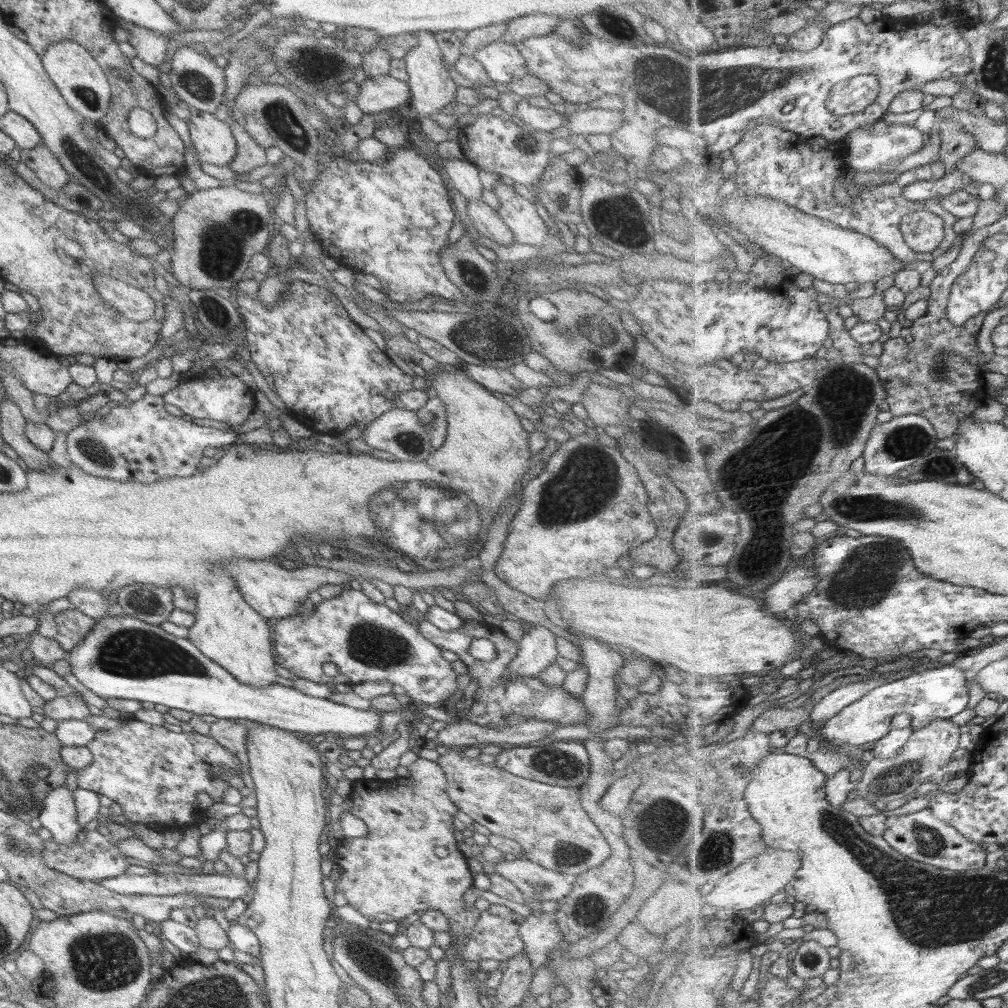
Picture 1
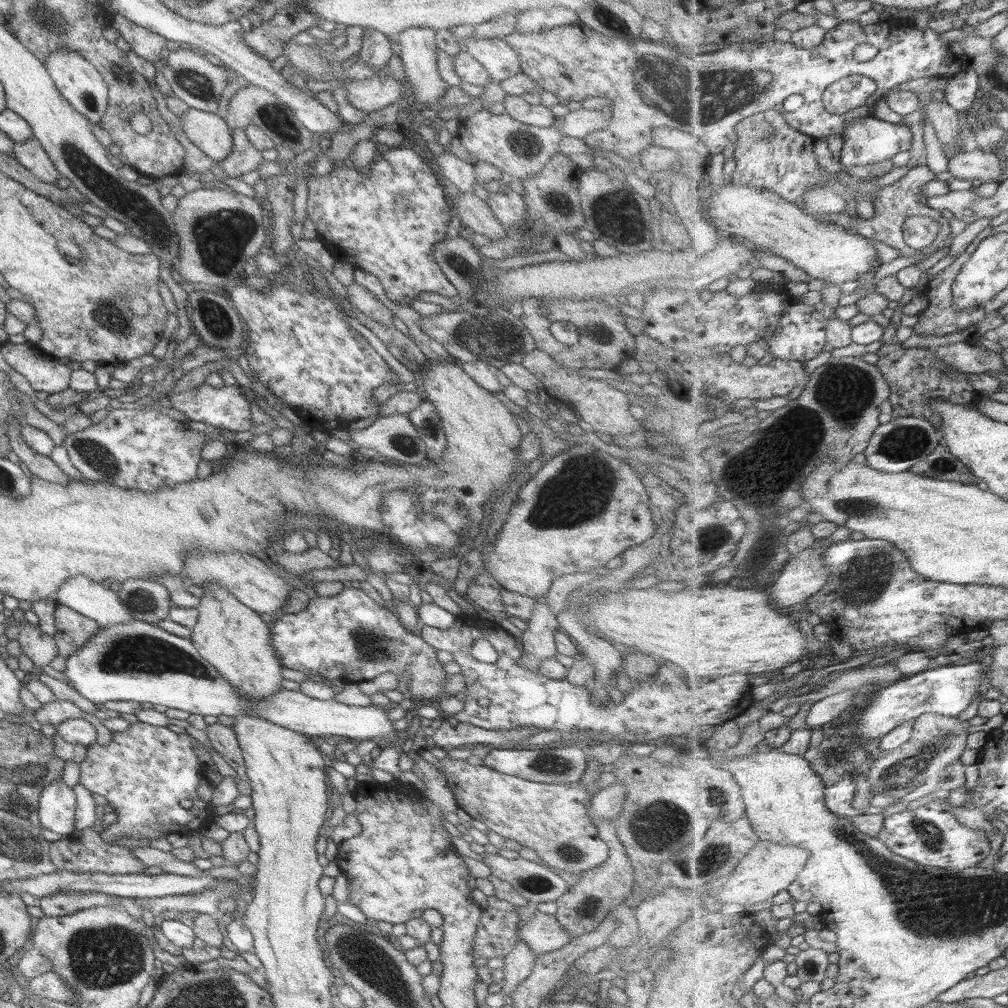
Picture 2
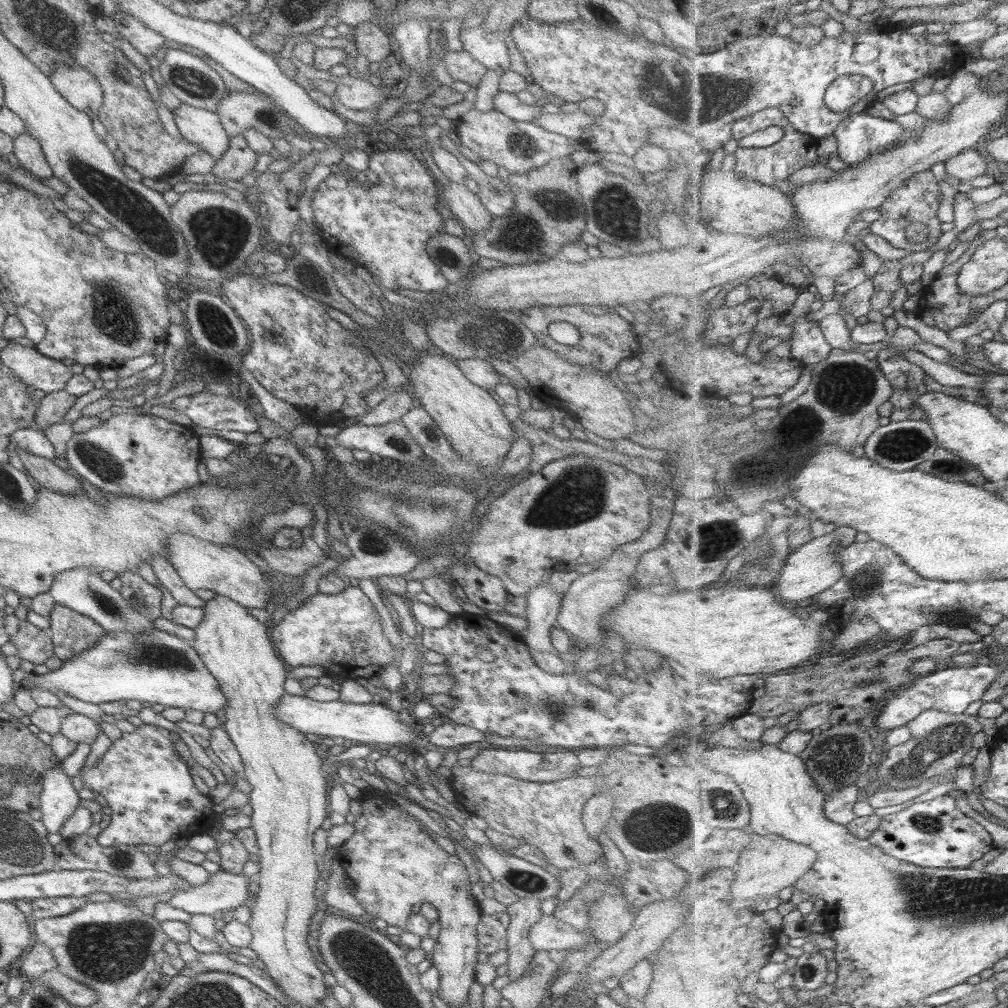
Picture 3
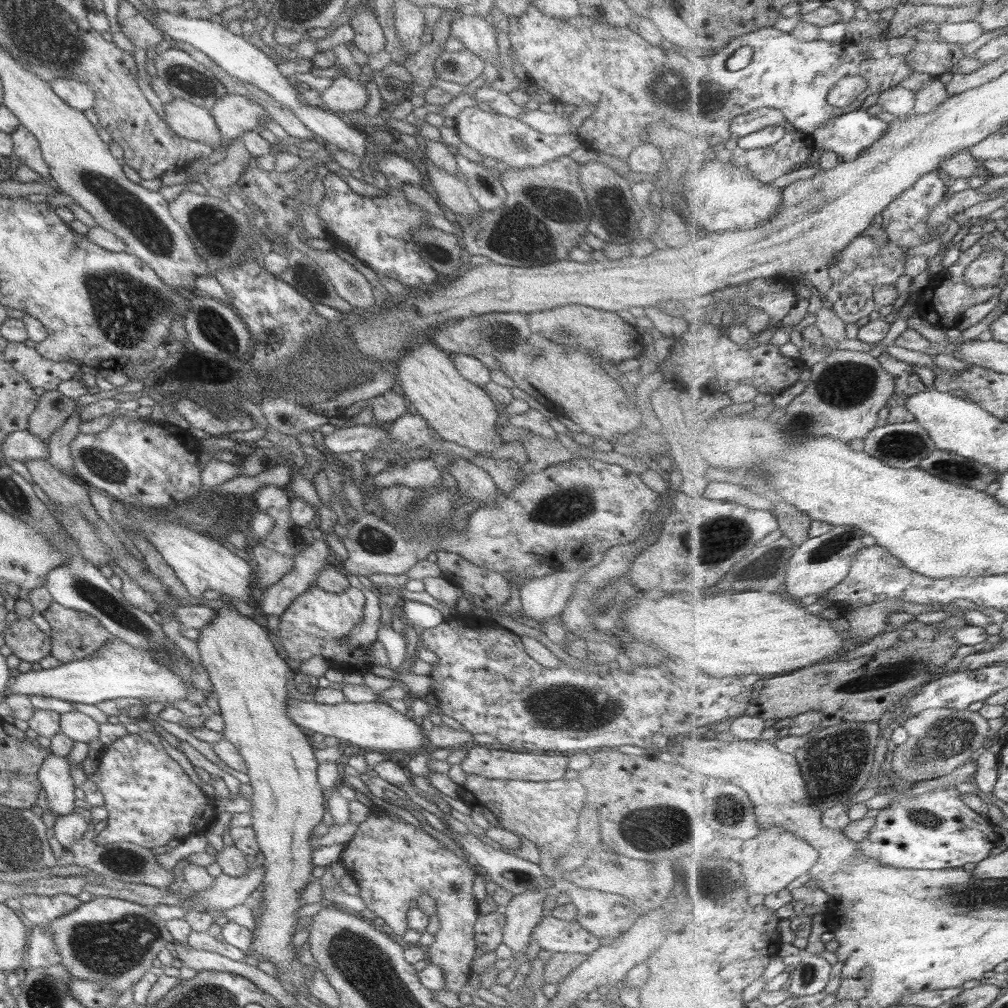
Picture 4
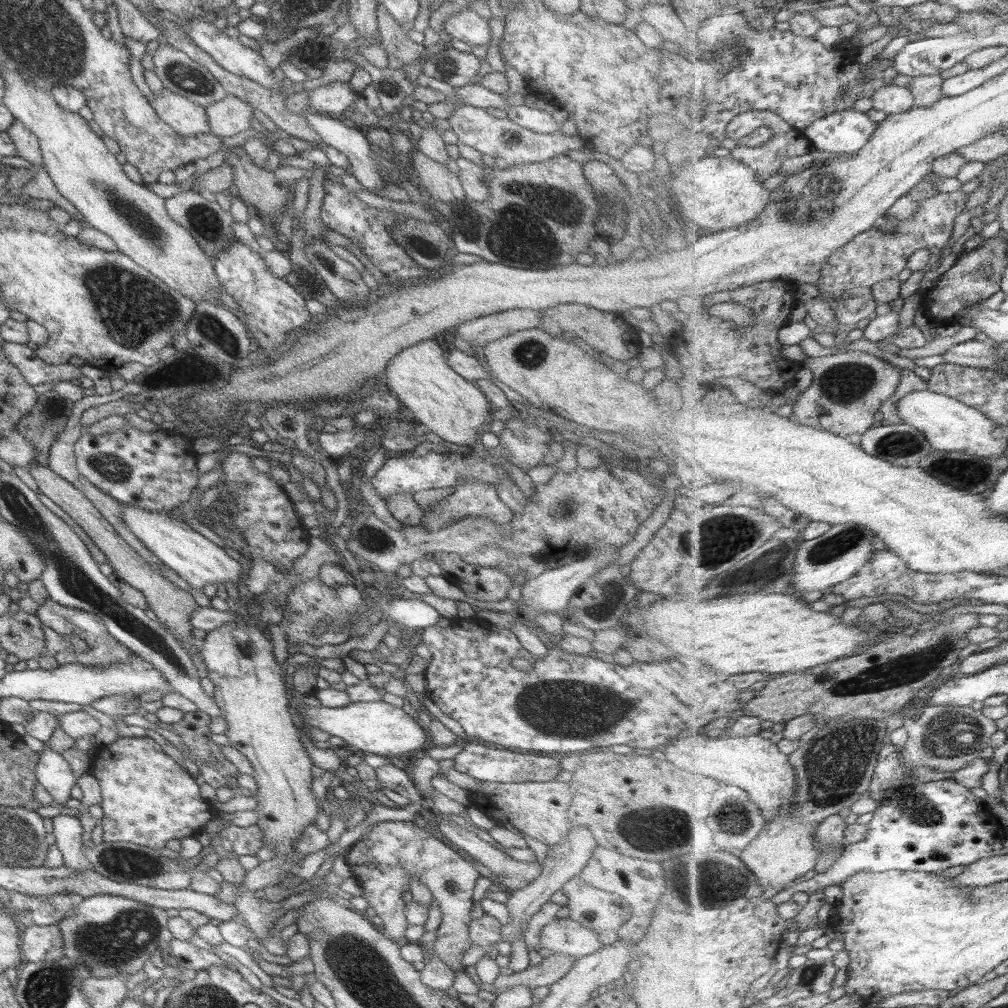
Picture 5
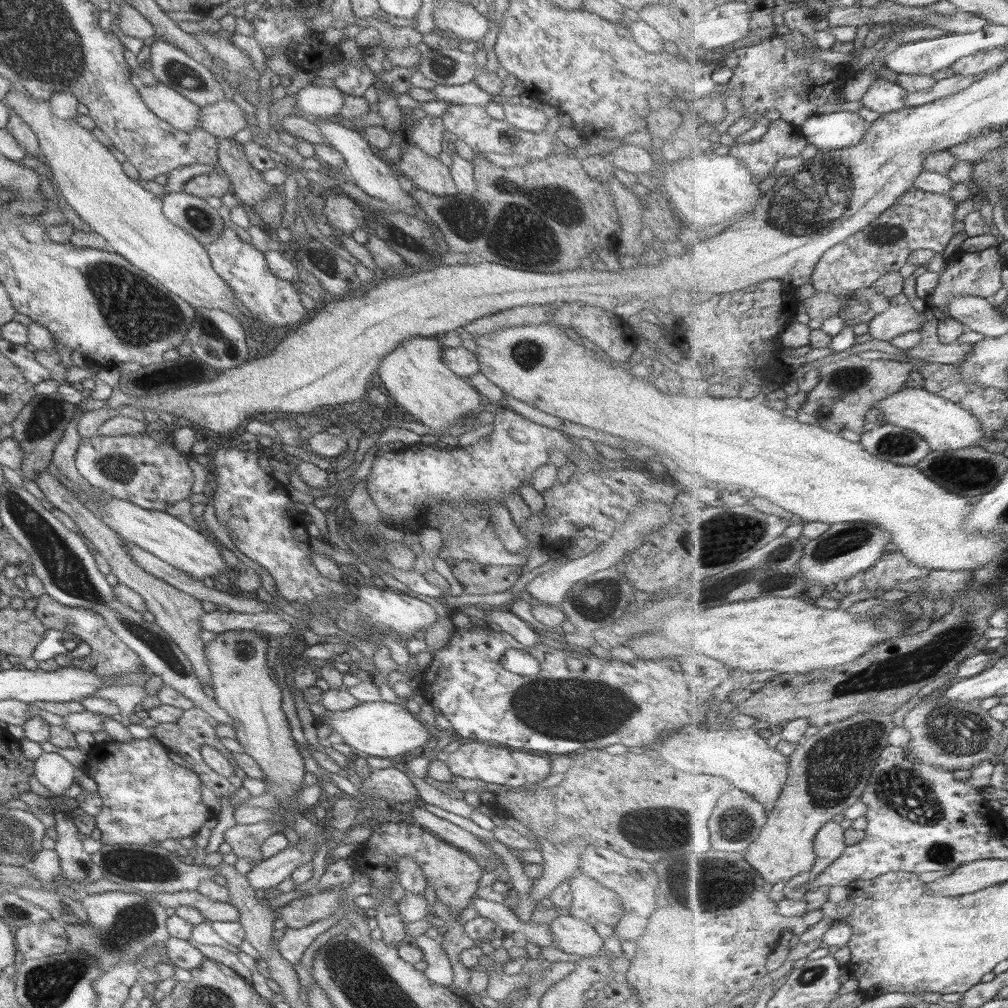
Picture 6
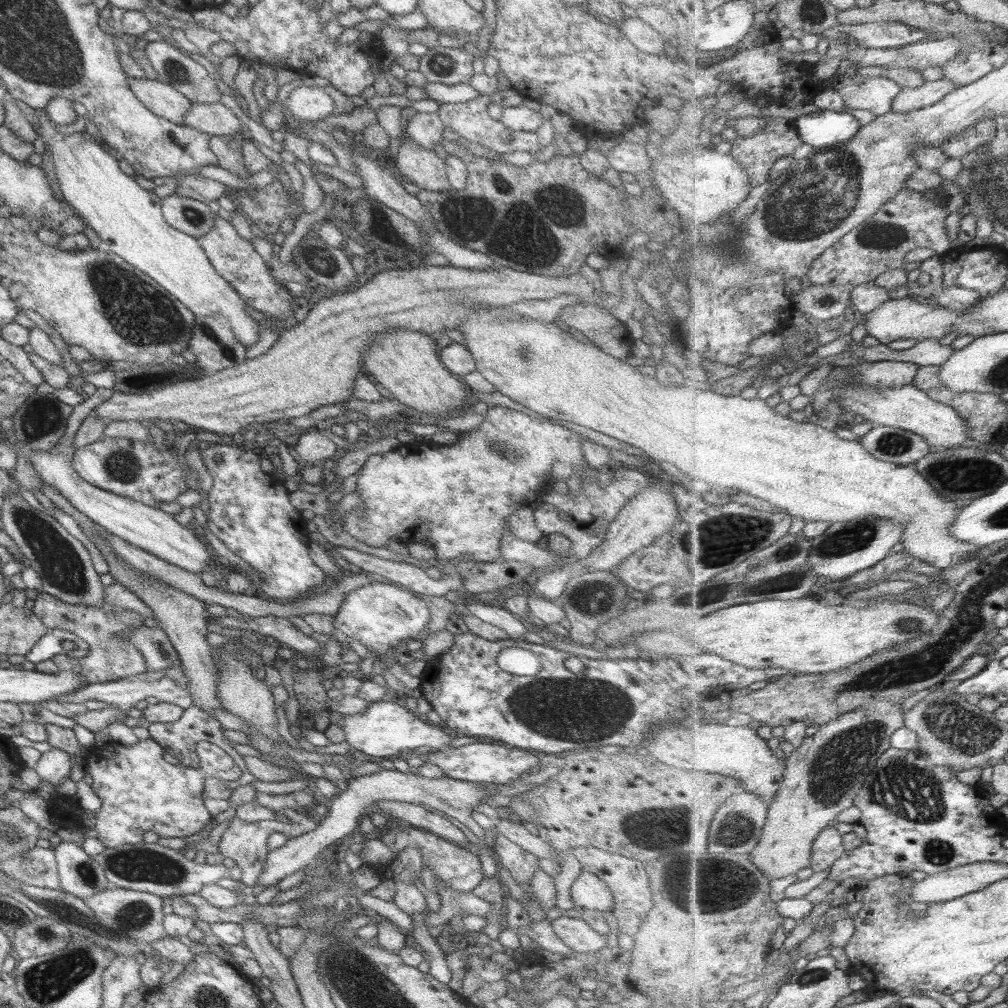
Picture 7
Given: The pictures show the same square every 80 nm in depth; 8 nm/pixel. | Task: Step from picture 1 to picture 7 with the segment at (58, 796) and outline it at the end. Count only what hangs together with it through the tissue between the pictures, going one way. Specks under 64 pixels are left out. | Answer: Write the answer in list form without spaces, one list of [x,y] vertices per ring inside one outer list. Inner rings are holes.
[[[53,748],[40,754],[33,770],[43,782],[56,788],[69,776],[69,770],[71,770],[71,763],[69,762],[71,760],[67,752]]]

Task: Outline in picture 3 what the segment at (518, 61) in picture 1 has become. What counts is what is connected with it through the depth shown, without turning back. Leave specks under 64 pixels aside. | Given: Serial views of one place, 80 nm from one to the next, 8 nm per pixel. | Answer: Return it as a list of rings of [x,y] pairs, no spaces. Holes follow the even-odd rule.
[[[479,25],[470,29],[461,29],[460,27],[459,39],[463,47],[462,50],[488,72],[501,75],[505,71],[511,70],[509,50],[497,34],[491,34]]]

